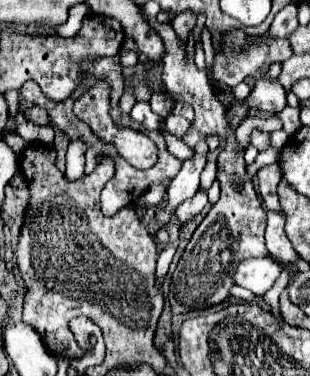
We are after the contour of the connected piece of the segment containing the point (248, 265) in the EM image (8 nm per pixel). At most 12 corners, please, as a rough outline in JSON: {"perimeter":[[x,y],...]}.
{"perimeter":[[271,257],[243,259],[235,285],[261,297],[271,289],[281,265]]}

